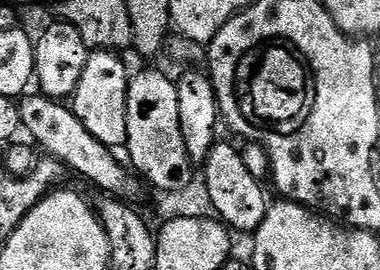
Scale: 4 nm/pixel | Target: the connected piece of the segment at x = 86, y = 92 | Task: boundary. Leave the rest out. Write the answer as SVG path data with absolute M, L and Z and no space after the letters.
M93 50L78 80L77 89L70 98L72 112L78 117L78 121L82 121L82 125L86 125L86 133L93 135L97 141L102 141L102 145L113 149L124 149L128 146L126 101L130 70L124 64L124 57L115 51Z

